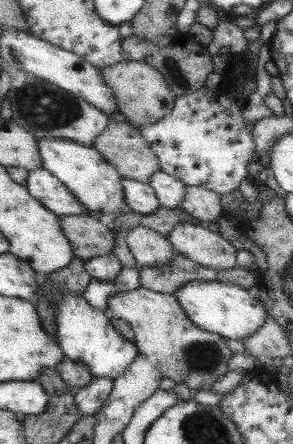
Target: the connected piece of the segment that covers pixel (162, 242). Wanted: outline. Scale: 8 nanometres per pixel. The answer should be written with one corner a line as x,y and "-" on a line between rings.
138,226
125,235
140,268
167,266
178,252
169,238
147,227

